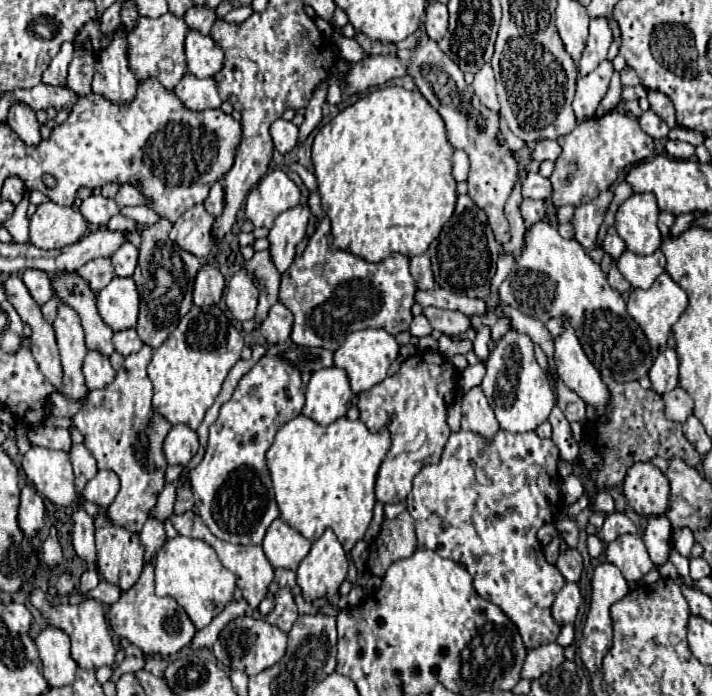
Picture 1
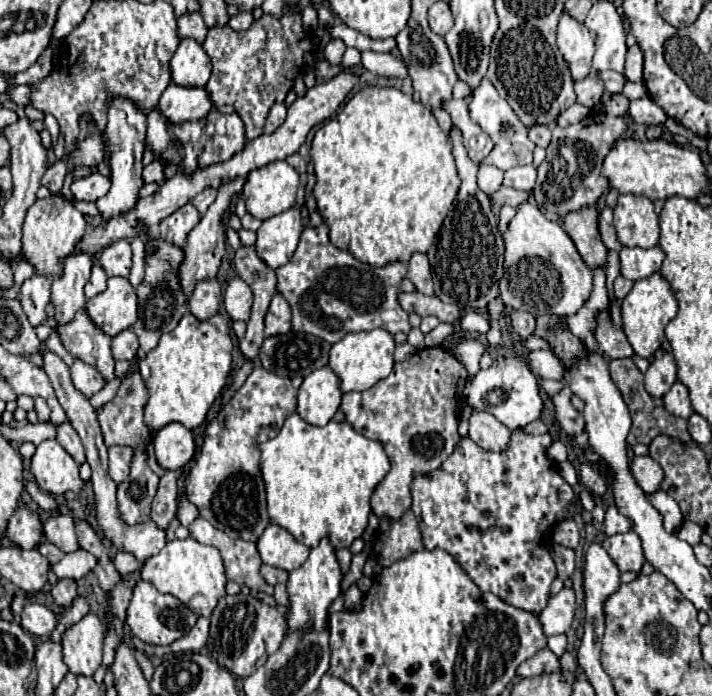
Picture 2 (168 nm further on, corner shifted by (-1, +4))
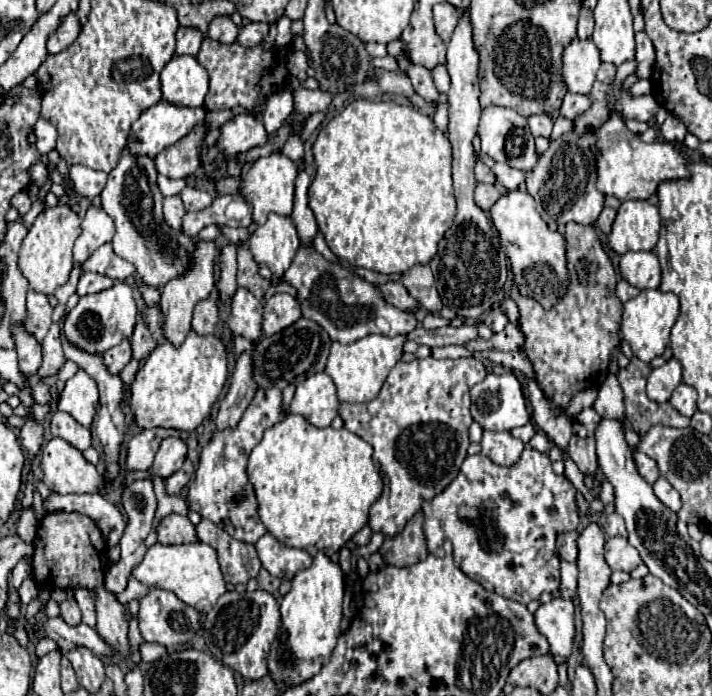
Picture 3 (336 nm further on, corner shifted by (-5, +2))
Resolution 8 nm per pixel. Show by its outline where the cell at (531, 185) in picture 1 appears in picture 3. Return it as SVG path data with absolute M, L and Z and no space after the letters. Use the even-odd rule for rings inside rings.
M496 162L492 166L492 172L494 172L498 184L502 184L508 190L516 190L516 188L520 188L524 184L524 172L514 170L514 168L510 168L510 166L502 164L502 162Z

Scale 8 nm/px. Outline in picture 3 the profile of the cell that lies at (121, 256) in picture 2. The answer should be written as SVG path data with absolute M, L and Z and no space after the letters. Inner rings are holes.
M104 244L98 250L94 250L94 254L90 254L90 258L82 264L82 270L98 272L112 280L124 280L128 276L134 276L134 266L118 258L110 244Z

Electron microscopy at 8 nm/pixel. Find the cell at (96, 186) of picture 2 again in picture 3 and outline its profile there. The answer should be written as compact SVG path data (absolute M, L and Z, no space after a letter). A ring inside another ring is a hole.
M70 166L70 180L74 188L88 200L94 200L100 196L102 188L106 186L106 172L90 170L88 166Z

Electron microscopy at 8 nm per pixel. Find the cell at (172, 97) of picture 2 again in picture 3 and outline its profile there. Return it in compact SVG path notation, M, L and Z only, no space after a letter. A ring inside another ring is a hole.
M164 100L158 102L154 108L144 110L130 128L130 154L156 158L158 152L184 138L194 124L204 120L204 116L204 108L180 108Z

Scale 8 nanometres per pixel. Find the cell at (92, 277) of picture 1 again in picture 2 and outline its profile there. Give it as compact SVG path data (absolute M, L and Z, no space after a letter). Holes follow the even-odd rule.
M94 260L94 268L92 268L92 274L90 274L90 280L86 282L86 288L84 288L84 294L86 294L88 300L106 290L106 278L108 278L106 272L102 272L102 266L98 264L98 260Z

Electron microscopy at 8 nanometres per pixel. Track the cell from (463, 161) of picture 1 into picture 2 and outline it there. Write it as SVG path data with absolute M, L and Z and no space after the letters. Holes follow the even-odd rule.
M432 110L432 112L434 112L434 116L436 116L436 120L438 120L440 128L446 132L446 136L448 136L448 140L450 140L450 130L454 128L450 114L448 114L446 110Z

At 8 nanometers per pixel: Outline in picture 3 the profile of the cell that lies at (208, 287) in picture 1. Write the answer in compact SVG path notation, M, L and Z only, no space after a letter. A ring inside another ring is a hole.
M210 296L196 304L192 316L192 330L198 336L210 336L216 332L216 324L218 324L218 304L216 296Z

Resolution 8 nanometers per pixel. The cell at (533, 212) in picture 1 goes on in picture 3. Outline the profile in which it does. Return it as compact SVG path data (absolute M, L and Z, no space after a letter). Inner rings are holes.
M476 182L476 192L474 192L474 202L482 208L482 210L490 210L490 206L498 200L500 192L496 190L494 184L484 184L484 182Z

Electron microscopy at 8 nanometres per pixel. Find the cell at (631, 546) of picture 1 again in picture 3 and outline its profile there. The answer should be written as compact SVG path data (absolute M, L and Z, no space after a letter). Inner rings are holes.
M622 536L608 538L604 550L604 558L612 570L632 572L638 564L642 564L638 550L634 550L634 546L630 546L630 542Z

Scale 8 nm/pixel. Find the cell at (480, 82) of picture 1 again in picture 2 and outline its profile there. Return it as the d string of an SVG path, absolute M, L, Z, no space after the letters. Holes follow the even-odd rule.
M482 80L482 84L478 84L478 88L472 92L472 102L470 102L470 118L482 126L484 132L488 132L494 140L494 150L490 152L490 156L486 158L488 164L498 166L500 170L510 170L514 166L520 164L532 164L532 152L534 152L534 142L528 138L528 130L522 126L522 122L518 120L518 116L514 114L514 110L510 108L510 104L500 98L500 94L496 92L494 84L490 84L490 80Z

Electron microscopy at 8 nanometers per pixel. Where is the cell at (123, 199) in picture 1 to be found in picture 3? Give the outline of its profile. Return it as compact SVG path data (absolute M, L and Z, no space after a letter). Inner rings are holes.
M206 122L194 126L186 138L180 138L174 146L168 146L156 156L156 170L168 178L186 178L200 166L198 154L206 138Z

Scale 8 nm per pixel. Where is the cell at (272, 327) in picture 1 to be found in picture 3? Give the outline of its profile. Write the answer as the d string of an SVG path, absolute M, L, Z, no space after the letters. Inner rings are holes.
M274 294L264 302L264 336L276 334L286 326L294 324L302 316L298 302L290 294Z

